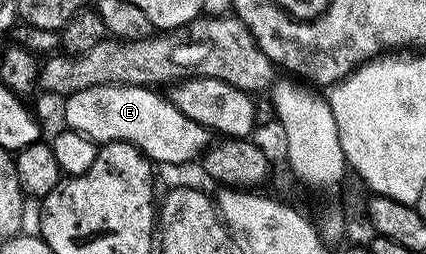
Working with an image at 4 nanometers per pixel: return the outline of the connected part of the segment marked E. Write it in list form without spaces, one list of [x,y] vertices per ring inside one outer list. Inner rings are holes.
[[[96,85],[92,88],[80,89],[76,93],[65,96],[62,115],[66,118],[65,126],[93,139],[95,143],[115,143],[124,141],[136,145],[142,154],[155,164],[186,163],[189,159],[197,160],[212,142],[211,132],[204,125],[184,117],[176,105],[172,105],[165,94],[152,87],[125,87],[124,85]]]

